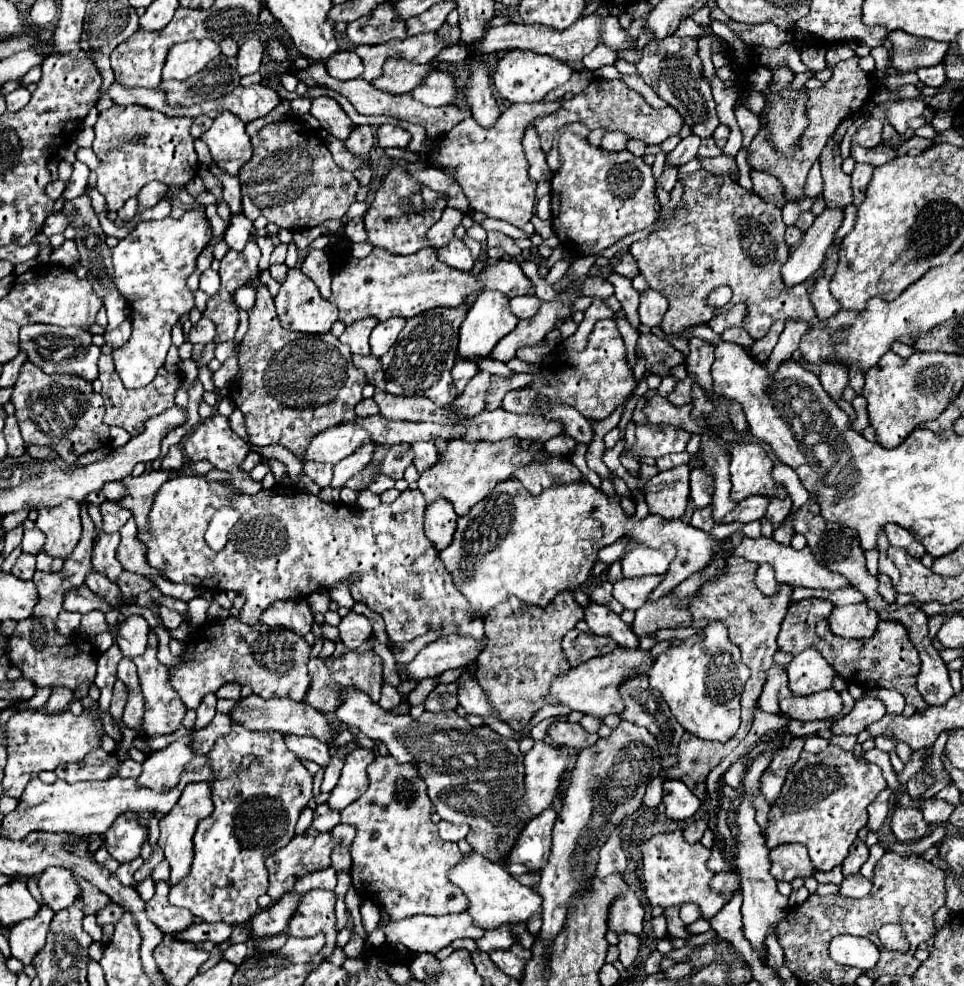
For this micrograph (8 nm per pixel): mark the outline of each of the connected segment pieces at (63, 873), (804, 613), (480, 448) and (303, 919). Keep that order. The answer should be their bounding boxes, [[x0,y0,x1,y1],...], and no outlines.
[[39,866,81,912],[777,598,929,714],[417,438,541,516],[287,890,335,956]]

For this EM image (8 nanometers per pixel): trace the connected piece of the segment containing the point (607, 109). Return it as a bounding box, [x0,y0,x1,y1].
[533,78,683,154]

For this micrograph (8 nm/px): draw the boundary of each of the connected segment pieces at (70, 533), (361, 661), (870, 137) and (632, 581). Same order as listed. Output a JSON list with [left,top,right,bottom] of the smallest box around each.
[[37,500,81,558],[305,644,381,714],[853,118,881,148],[613,576,665,610]]

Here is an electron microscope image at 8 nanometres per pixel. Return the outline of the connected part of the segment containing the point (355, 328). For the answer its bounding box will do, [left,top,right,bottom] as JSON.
[341,318,379,354]

